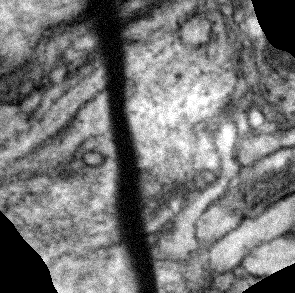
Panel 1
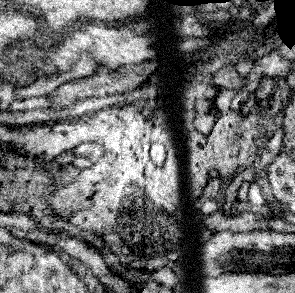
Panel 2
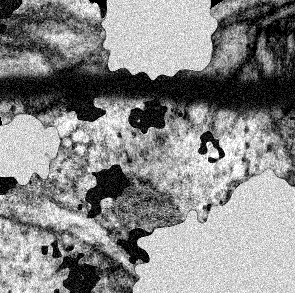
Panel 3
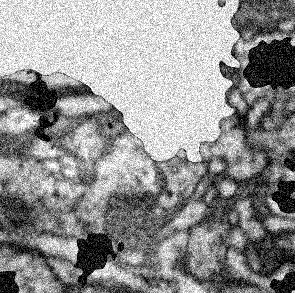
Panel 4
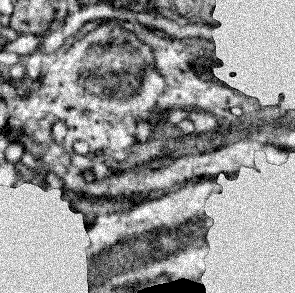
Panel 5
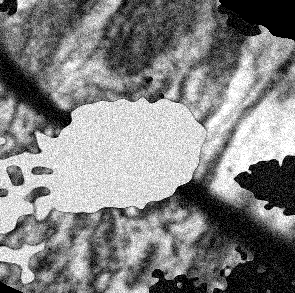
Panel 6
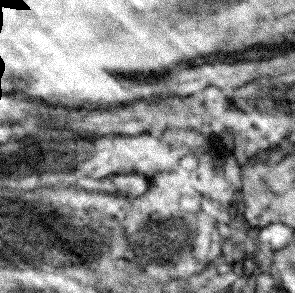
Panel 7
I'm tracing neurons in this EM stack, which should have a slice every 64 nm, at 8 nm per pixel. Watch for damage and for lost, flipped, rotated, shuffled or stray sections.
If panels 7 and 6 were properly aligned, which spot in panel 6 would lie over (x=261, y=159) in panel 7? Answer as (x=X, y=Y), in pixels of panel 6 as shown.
(x=103, y=219)

